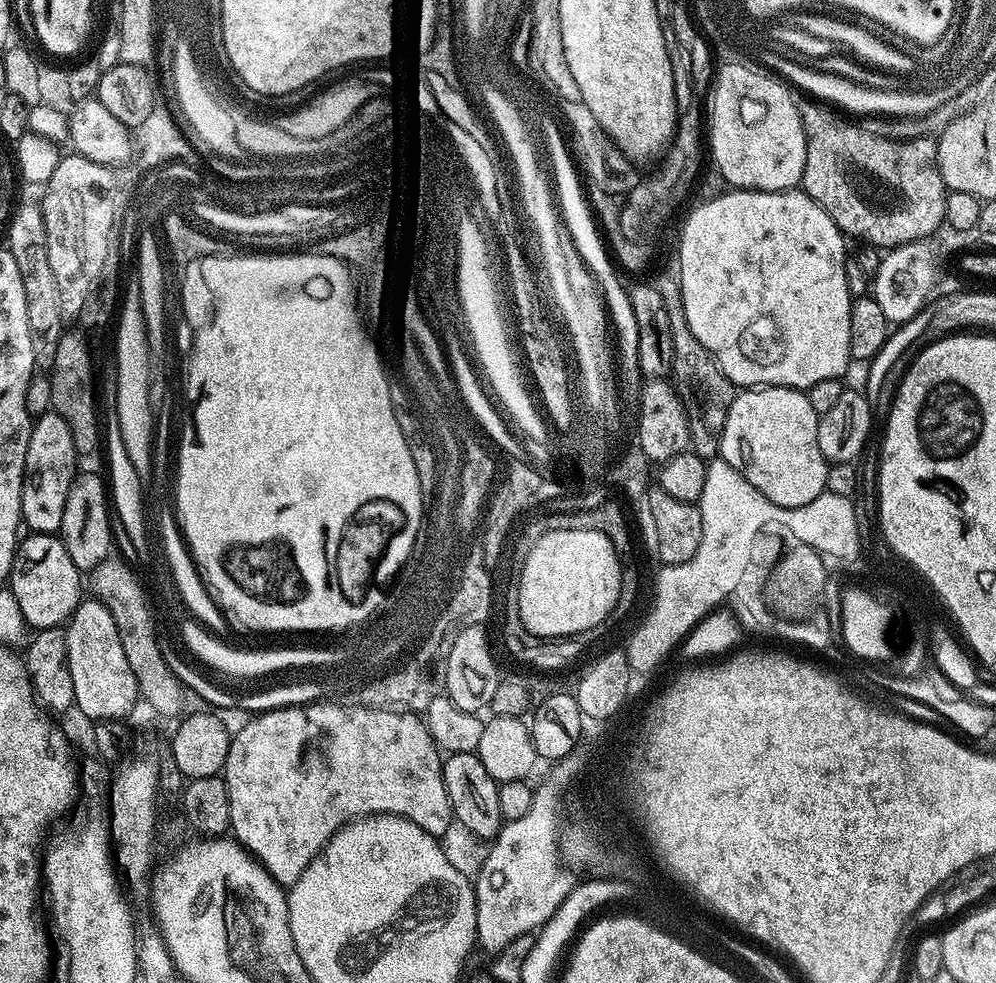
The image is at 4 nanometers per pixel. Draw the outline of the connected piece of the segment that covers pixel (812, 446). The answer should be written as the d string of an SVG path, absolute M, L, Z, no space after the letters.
M757 386L747 390L737 391L734 402L730 406L730 414L726 414L726 426L722 430L722 434L718 438L718 456L721 461L729 464L735 470L745 476L750 482L770 502L776 503L780 507L798 507L806 506L806 502L814 502L814 498L818 498L825 492L827 486L827 472L829 470L829 461L825 460L822 450L818 450L818 422L820 417L814 410L814 406L810 406L807 395L799 388L782 388L779 386Z

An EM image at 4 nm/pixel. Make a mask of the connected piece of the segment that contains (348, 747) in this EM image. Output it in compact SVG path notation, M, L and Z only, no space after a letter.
M315 702L302 704L289 708L278 708L272 711L261 711L256 714L245 728L235 729L232 736L232 745L228 748L228 757L224 763L223 778L230 794L230 832L235 839L239 840L264 868L282 886L290 886L296 881L302 870L316 857L321 848L328 843L329 837L353 818L361 816L375 816L387 814L389 816L401 816L426 830L437 838L444 838L448 827L453 827L454 817L450 798L446 794L446 786L442 778L442 752L436 747L435 741L428 732L425 721L419 715L412 712L387 712L378 707L344 704L322 704Z

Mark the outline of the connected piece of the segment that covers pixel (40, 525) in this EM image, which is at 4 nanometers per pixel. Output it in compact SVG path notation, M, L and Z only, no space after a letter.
M53 410L35 417L30 442L26 446L20 507L20 519L29 533L59 533L62 526L62 510L66 508L66 494L70 492L70 482L78 471L76 460L78 453L68 423Z

